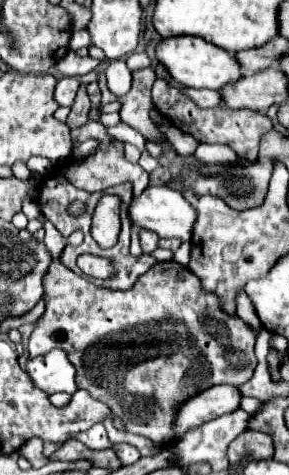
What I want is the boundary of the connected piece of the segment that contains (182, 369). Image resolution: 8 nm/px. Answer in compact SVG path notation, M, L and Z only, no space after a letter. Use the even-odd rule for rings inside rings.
M53 260L45 272L45 312L37 320L37 326L29 338L29 354L45 354L61 346L77 370L79 390L89 390L93 398L105 402L115 418L121 418L127 432L141 434L155 444L163 446L171 440L173 410L187 398L199 394L201 390L221 384L221 382L199 382L197 378L239 378L239 382L225 382L231 386L245 384L257 366L255 338L257 332L251 330L239 316L229 316L221 310L215 294L205 294L201 290L199 278L187 278L187 268L177 262L157 262L127 292L117 292L109 288L99 288L87 282L83 276L71 272L59 260ZM181 336L189 336L191 342L185 344Z

